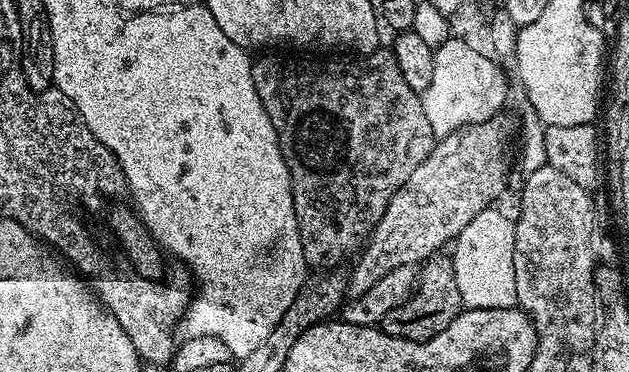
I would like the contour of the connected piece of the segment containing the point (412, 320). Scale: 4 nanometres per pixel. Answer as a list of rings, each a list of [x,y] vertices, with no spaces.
[[[433,255],[423,262],[422,268],[419,270],[418,284],[413,289],[411,297],[391,309],[380,320],[378,328],[386,335],[411,341],[425,341],[446,331],[446,327],[450,327],[450,323],[454,323],[454,319],[464,309],[451,256]]]

